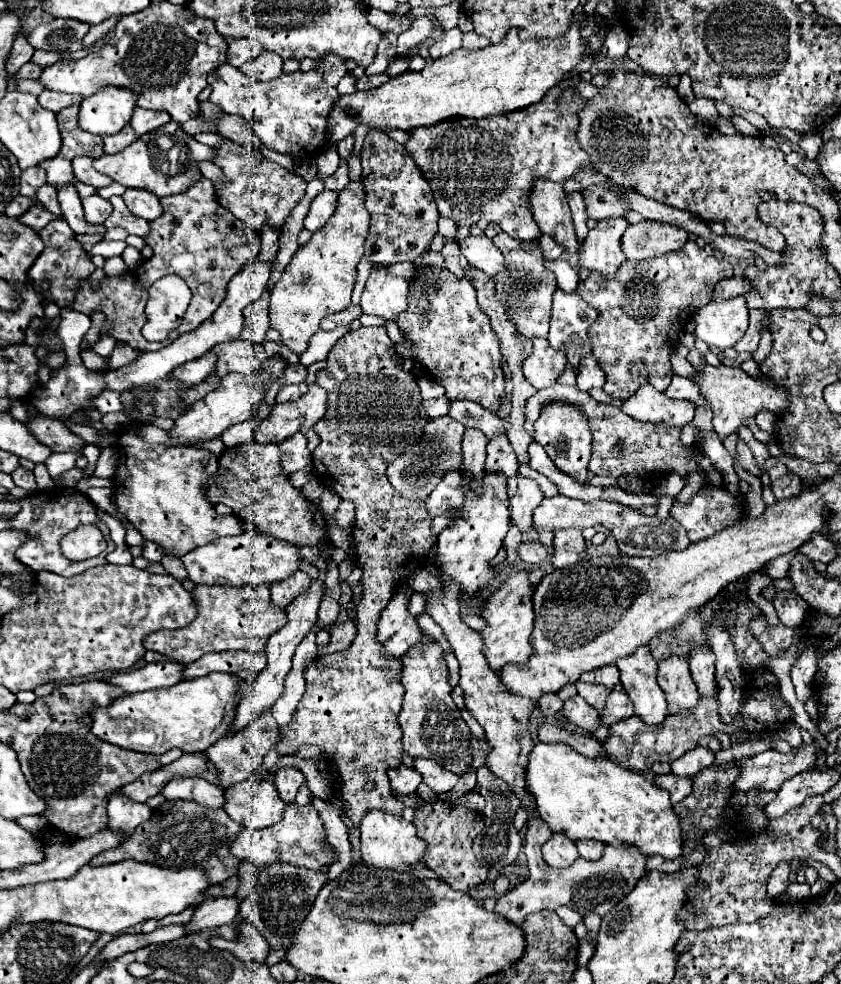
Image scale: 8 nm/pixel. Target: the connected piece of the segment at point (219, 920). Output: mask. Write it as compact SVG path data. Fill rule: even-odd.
M218 897L204 901L188 923L188 933L220 927L232 923L240 913L240 901L236 897Z

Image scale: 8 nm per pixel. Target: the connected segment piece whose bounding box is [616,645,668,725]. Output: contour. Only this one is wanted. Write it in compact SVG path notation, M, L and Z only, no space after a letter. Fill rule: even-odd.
M648 645L636 649L626 659L618 659L616 665L620 669L620 683L634 703L634 715L642 717L644 723L662 723L668 709L664 691L656 681L658 661L652 659Z

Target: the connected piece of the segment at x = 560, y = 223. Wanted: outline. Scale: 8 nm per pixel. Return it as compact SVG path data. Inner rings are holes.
M552 181L534 183L530 205L540 231L550 235L554 241L560 241L566 253L578 253L578 237L562 185Z

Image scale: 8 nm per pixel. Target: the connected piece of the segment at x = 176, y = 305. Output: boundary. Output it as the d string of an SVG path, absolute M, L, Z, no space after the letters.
M166 275L150 287L150 299L146 303L146 325L142 335L146 339L164 341L168 333L182 323L184 311L190 303L190 291L184 279L176 275Z

